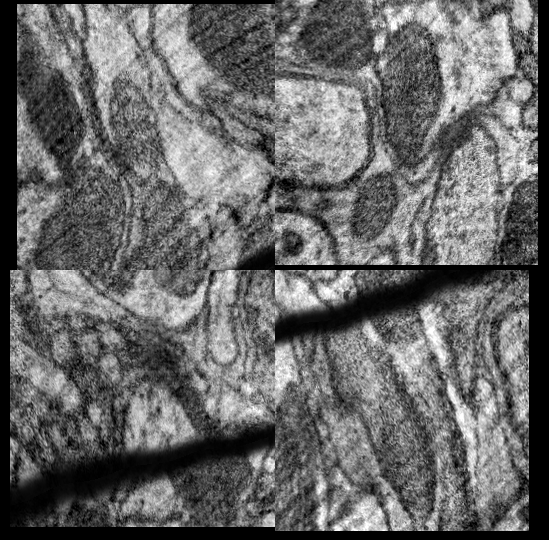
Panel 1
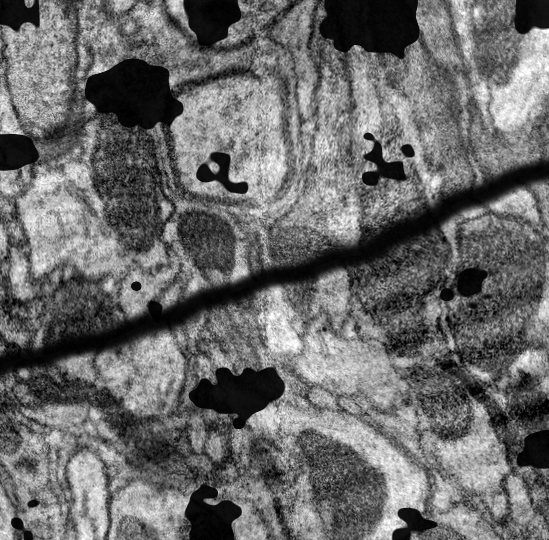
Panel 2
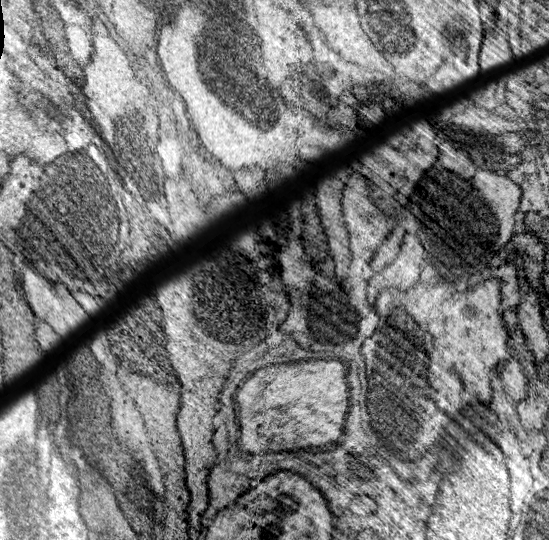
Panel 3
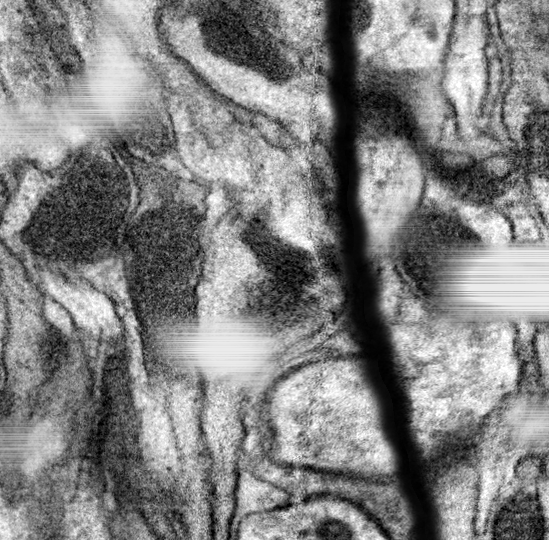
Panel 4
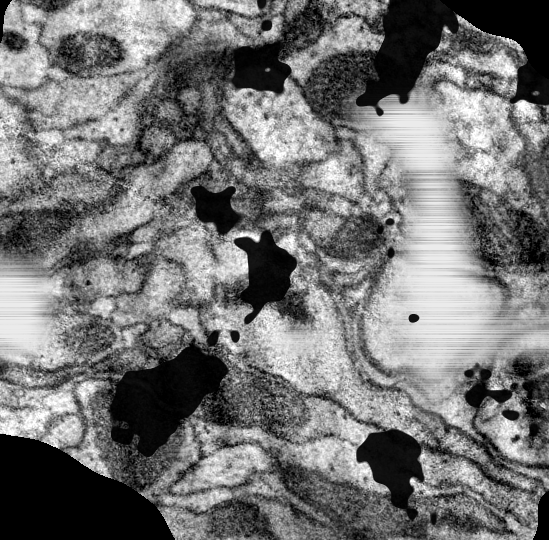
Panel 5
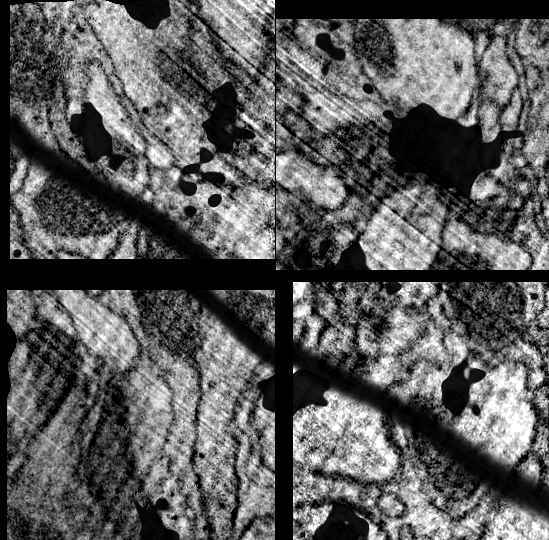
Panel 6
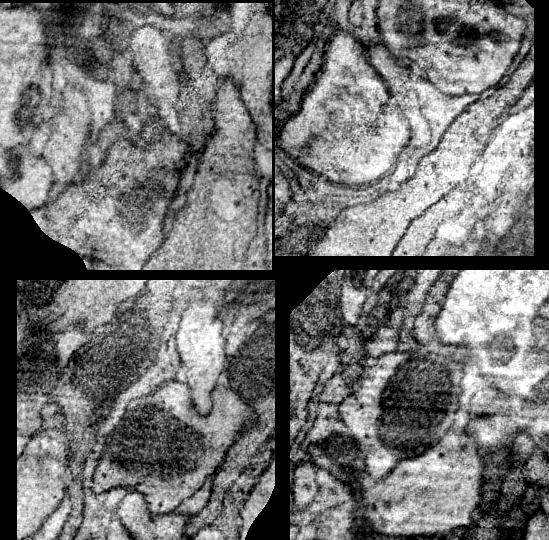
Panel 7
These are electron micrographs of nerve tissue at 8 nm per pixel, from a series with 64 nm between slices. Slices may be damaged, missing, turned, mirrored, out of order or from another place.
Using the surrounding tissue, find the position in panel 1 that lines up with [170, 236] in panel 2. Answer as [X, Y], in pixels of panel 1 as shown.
[380, 39]

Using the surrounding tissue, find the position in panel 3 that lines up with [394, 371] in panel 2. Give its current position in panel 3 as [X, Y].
[171, 202]

